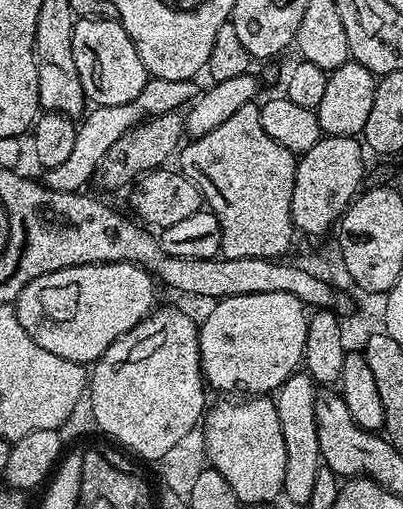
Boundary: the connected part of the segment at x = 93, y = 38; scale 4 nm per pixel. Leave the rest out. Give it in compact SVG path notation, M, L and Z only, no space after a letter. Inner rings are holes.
M78 18L72 30L72 57L85 99L94 106L124 106L144 90L148 73L128 30L117 18Z

